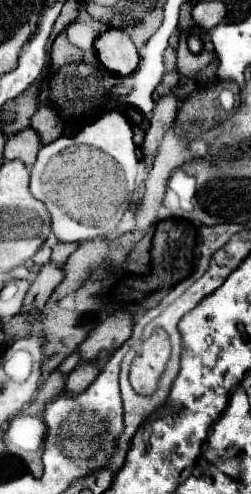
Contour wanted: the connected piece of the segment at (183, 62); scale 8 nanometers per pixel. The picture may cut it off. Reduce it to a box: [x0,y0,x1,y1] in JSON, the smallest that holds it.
[177,34,213,76]

